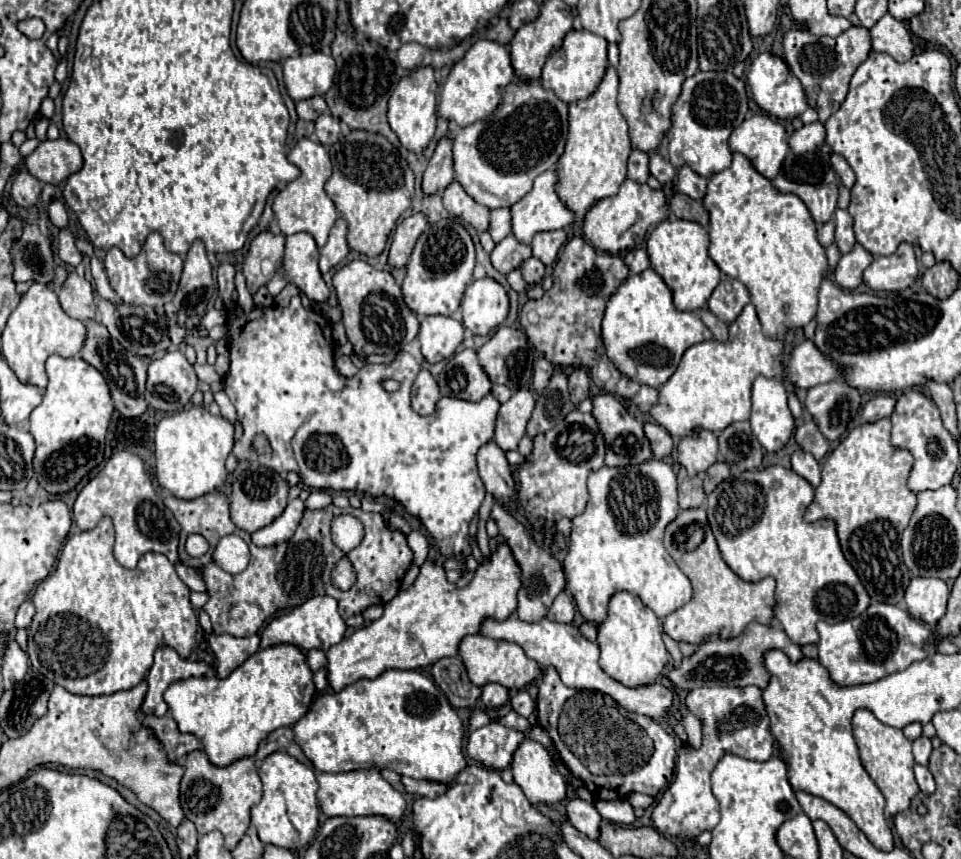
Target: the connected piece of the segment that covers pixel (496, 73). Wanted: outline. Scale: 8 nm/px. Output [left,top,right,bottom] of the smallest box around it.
[438,40,516,126]

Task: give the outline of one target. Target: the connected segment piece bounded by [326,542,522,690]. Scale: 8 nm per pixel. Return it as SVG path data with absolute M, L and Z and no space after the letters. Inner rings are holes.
M498 542L496 550L478 564L468 586L458 588L444 574L440 564L428 560L412 588L400 590L386 604L382 618L358 628L326 652L328 682L334 690L342 690L360 678L376 678L390 668L414 670L430 666L444 656L456 656L458 644L466 634L478 634L482 622L490 618L506 620L518 606L520 566L506 542Z

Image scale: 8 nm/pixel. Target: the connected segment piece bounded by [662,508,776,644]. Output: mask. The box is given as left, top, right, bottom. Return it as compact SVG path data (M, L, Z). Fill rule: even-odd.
M692 508L682 510L676 520L666 528L664 546L668 554L676 560L680 570L688 576L692 582L694 594L692 600L678 608L676 612L668 614L664 618L664 632L672 636L674 640L686 640L690 644L700 644L710 634L720 634L724 638L738 636L750 622L770 624L774 616L774 578L764 578L758 582L746 582L738 574L730 570L730 566L724 562L714 534L706 520L704 508Z

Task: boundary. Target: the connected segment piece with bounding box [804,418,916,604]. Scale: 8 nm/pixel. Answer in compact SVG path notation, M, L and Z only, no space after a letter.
M890 418L864 422L852 428L826 458L822 482L816 488L816 496L804 520L816 522L820 518L832 518L836 522L842 552L860 576L868 596L874 602L898 604L910 584L910 574L900 554L900 534L914 512L916 494L906 484L914 458L908 450L896 448L890 436Z

